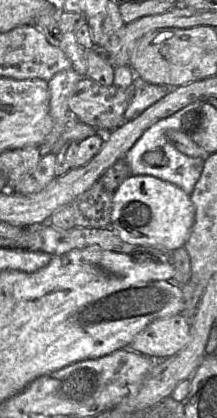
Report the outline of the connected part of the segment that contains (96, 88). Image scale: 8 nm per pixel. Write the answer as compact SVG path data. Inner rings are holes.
M82 77L70 95L68 106L78 120L100 131L112 131L126 122L125 111L134 97L134 87L134 82L122 88L115 85L105 86L89 77Z

